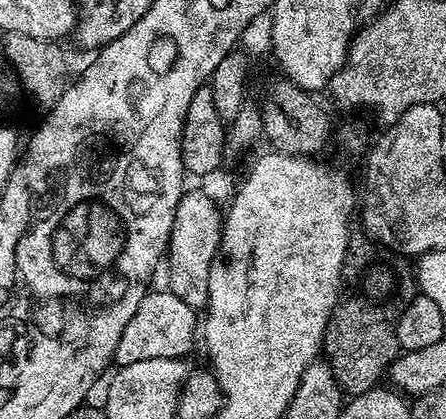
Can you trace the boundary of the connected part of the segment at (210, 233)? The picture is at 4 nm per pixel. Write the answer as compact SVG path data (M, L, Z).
M188 189L177 204L177 212L173 220L171 239L167 241L165 270L167 266L166 289L173 296L178 296L189 304L196 312L207 309L209 300L209 272L219 253L219 245L223 239L225 218L221 206L214 202L203 190Z

